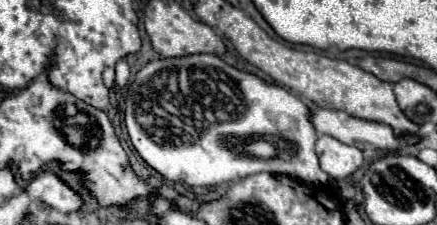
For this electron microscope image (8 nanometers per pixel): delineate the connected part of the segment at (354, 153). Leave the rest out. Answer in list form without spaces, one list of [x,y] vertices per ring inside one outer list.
[[[327,134],[317,138],[315,150],[317,150],[317,156],[319,156],[321,168],[333,180],[341,180],[341,178],[351,176],[363,164],[363,154],[361,154],[359,148],[343,144],[337,138],[327,136]]]

